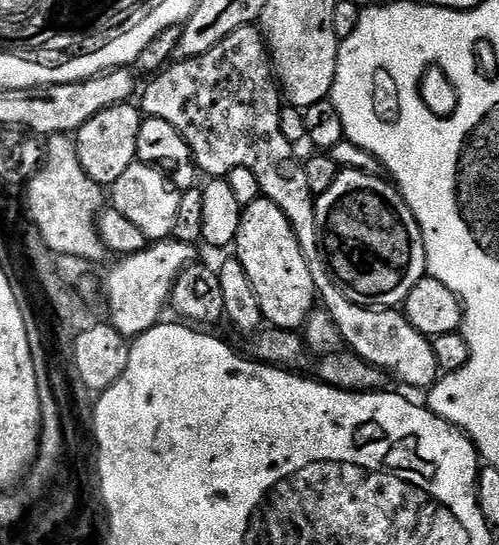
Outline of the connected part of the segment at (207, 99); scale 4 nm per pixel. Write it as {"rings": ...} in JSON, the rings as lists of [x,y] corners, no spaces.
{"rings":[[[254,25],[240,27],[232,31],[228,39],[216,43],[212,51],[204,51],[204,55],[199,57],[175,60],[155,77],[158,78],[142,93],[140,108],[143,114],[158,119],[168,119],[173,126],[176,126],[190,142],[196,156],[197,168],[202,168],[207,173],[205,175],[207,178],[225,178],[236,167],[257,170],[258,165],[271,165],[274,169],[261,170],[259,174],[261,192],[285,211],[286,218],[292,223],[294,232],[298,235],[298,242],[308,263],[311,267],[317,266],[320,261],[320,230],[314,214],[315,200],[306,195],[304,179],[299,167],[294,165],[294,147],[282,130],[284,97],[280,92],[280,85],[270,60],[270,50],[261,28]]]}

